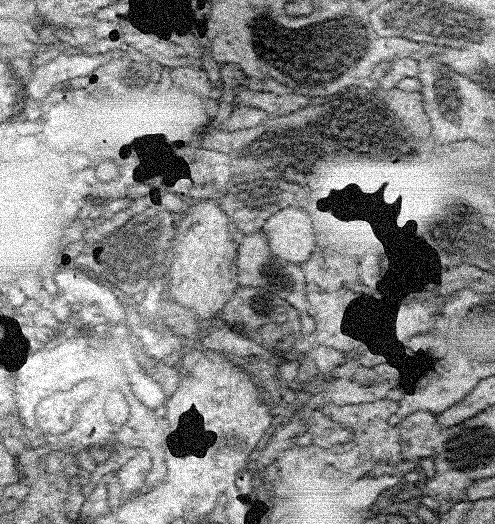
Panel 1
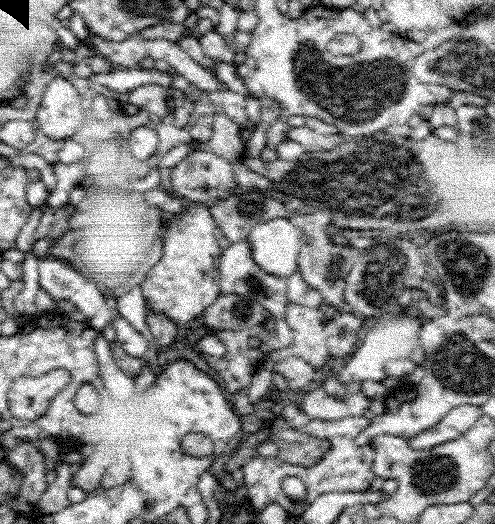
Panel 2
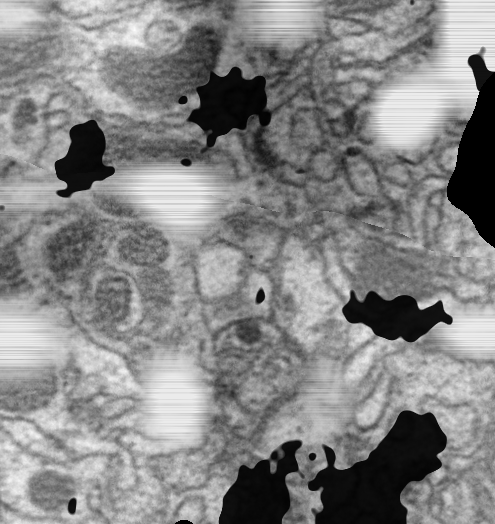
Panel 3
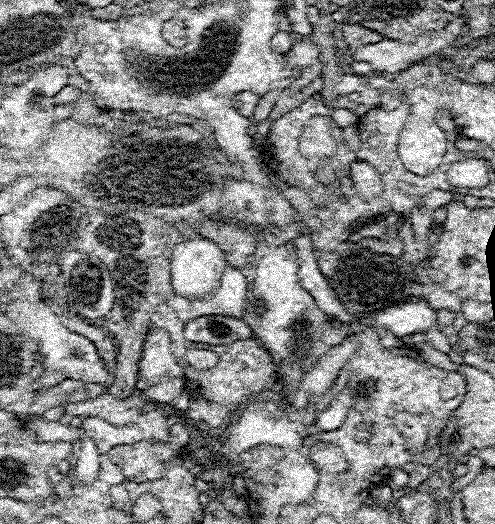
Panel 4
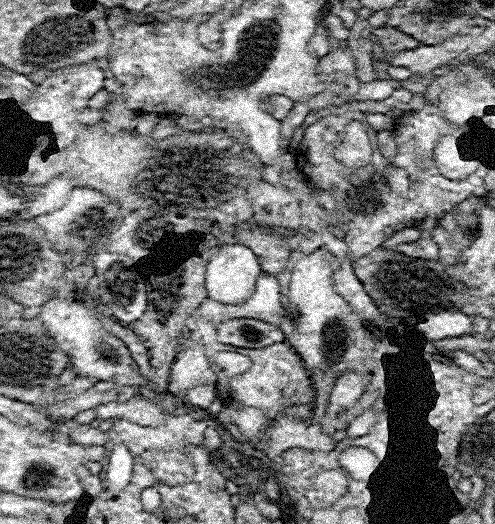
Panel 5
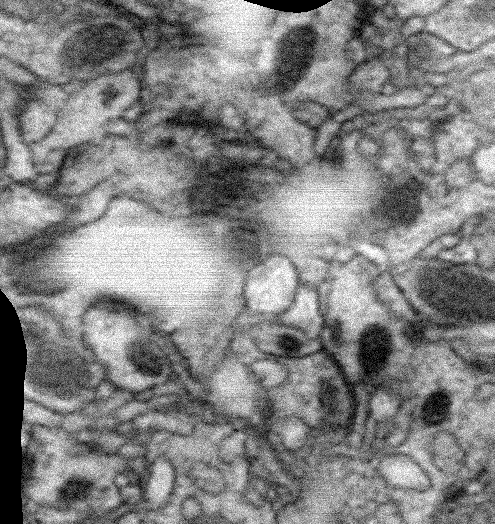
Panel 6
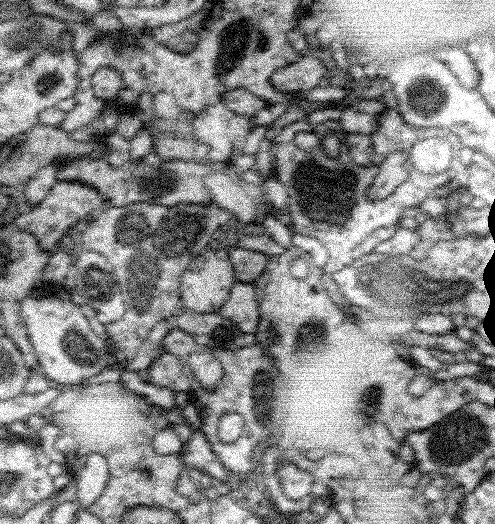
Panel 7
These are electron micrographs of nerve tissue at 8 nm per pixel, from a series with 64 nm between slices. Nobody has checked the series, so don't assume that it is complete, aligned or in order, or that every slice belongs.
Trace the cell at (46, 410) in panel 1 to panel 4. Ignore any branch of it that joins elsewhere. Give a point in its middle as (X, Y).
(415, 427)

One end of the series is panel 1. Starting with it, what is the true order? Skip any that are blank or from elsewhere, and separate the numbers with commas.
1, 2, 3, 4, 5, 6, 7

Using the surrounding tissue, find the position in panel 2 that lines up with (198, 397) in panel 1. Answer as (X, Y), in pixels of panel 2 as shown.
(169, 397)

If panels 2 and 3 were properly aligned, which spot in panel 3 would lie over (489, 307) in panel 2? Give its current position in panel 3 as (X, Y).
(37, 297)

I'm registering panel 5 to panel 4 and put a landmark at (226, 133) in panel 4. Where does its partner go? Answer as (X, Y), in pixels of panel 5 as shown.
(261, 137)

